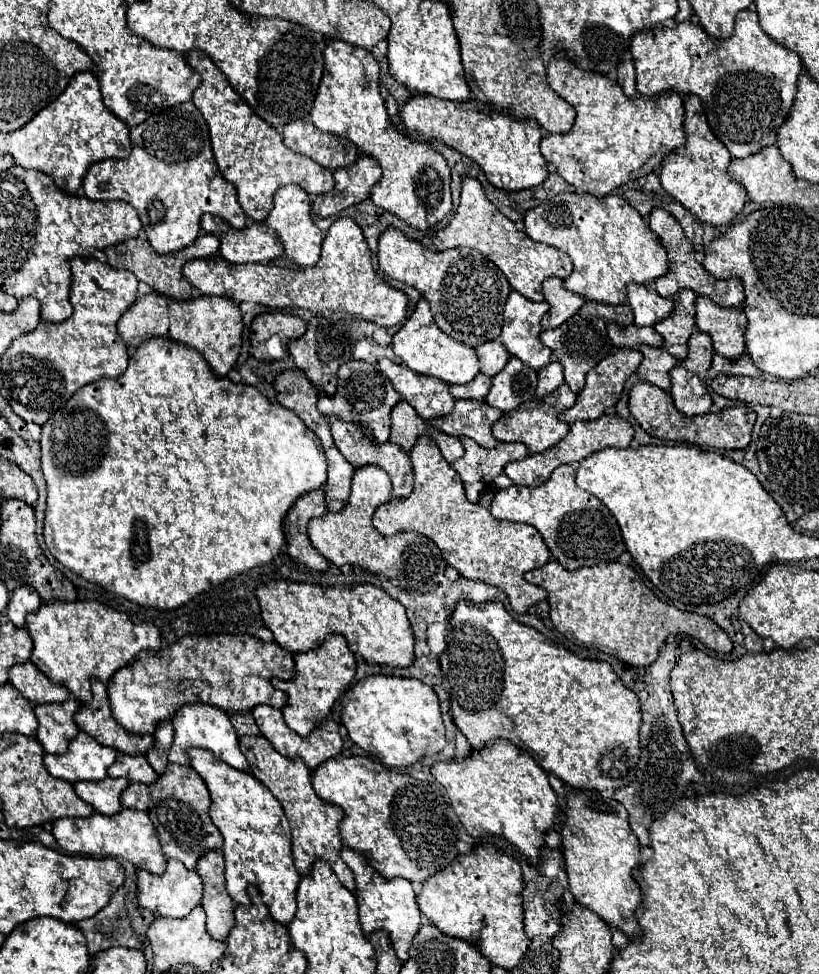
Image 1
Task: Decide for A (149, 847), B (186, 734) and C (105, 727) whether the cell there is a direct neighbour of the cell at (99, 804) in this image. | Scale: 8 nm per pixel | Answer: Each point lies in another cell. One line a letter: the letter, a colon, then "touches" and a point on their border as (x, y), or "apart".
A: touches (108, 815)
B: apart
C: apart

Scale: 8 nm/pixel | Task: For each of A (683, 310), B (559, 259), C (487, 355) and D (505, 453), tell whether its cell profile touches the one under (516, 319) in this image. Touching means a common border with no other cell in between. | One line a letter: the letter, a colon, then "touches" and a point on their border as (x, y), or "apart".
A: apart
B: touches (527, 297)
C: touches (504, 347)
D: apart

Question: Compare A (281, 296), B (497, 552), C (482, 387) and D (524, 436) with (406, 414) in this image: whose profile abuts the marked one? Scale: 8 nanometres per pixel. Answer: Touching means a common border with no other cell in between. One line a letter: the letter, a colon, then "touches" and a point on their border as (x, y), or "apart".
A: apart
B: touches (418, 437)
C: apart
D: apart

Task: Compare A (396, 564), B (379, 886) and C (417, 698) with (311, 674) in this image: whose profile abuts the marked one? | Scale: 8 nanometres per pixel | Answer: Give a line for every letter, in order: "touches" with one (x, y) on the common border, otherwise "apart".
A: apart
B: apart
C: touches (345, 690)

